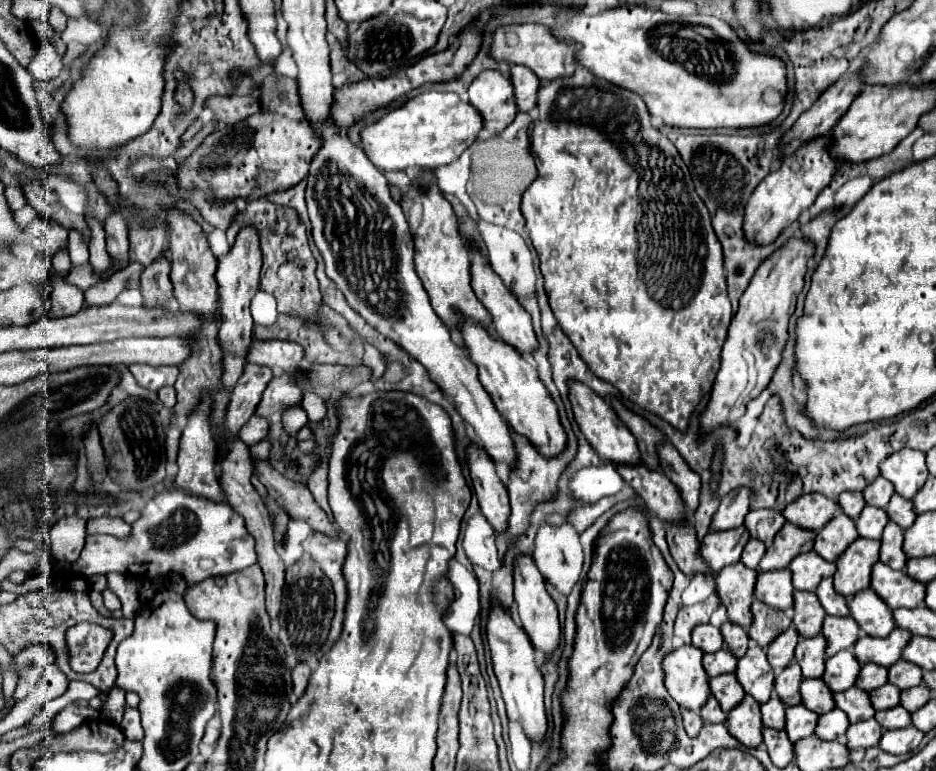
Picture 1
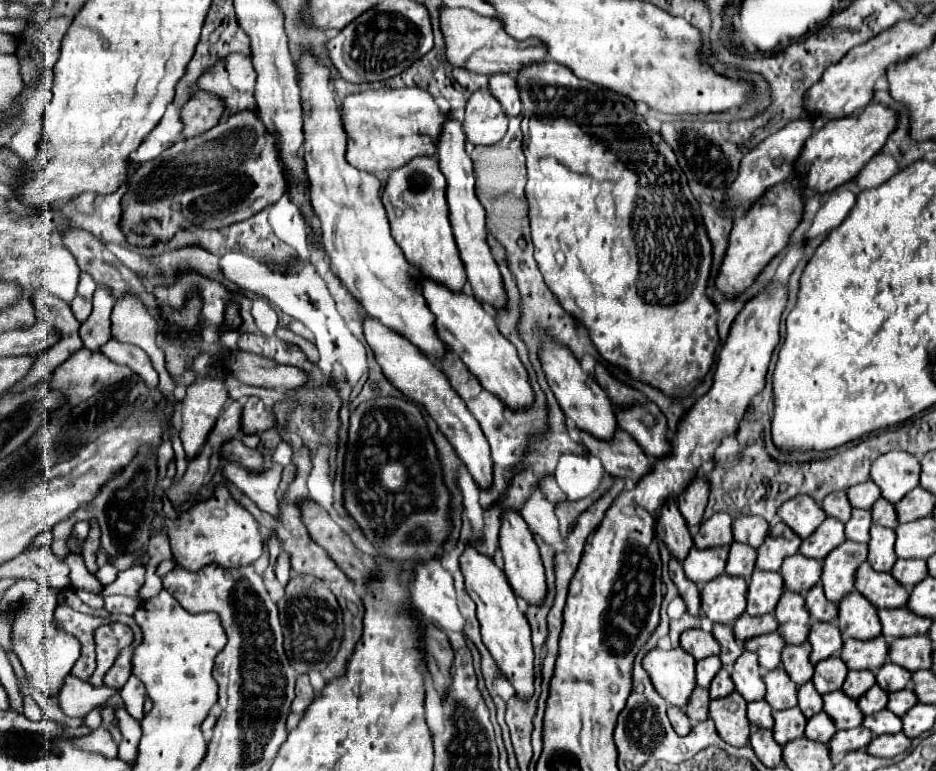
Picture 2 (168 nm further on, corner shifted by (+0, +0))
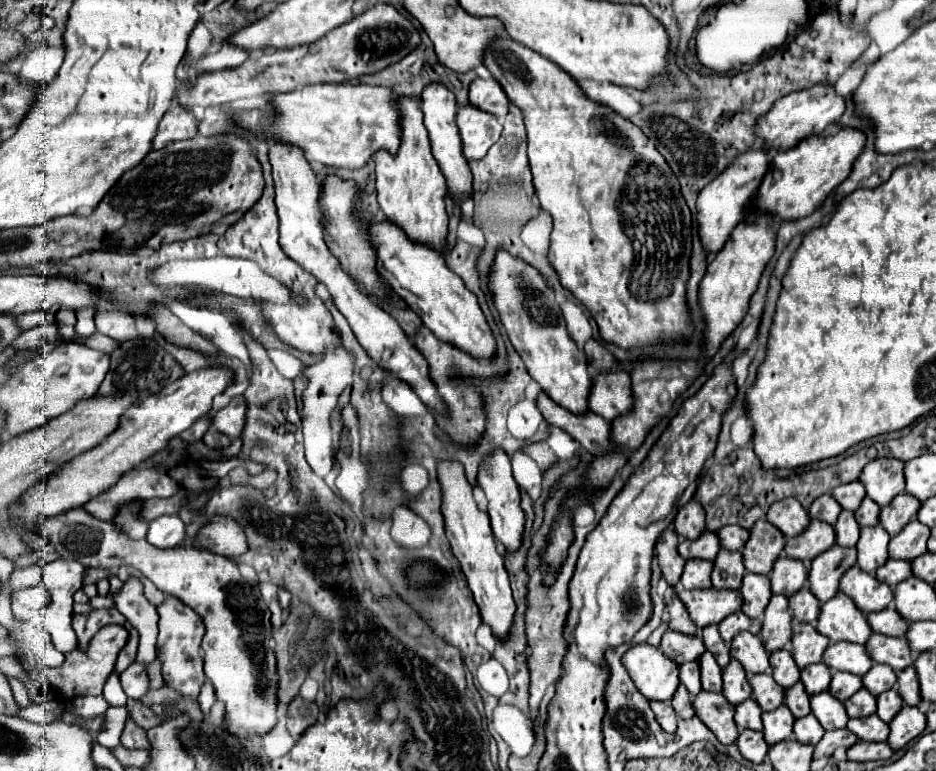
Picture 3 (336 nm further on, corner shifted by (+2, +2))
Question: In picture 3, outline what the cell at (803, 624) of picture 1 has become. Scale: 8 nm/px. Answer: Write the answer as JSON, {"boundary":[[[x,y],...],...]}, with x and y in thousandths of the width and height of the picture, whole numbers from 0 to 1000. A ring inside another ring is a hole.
{"boundary":[[[825,773],[818,786],[814,817],[812,817],[812,827],[818,846],[827,846],[844,838],[844,807],[846,799],[842,791],[842,776]]]}

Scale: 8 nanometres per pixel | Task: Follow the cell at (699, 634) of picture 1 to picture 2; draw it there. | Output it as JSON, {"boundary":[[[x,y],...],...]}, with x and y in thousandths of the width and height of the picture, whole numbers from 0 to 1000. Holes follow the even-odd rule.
{"boundary":[[[748,815],[735,817],[726,825],[726,838],[737,846],[744,856],[756,853],[756,851],[765,851],[769,848],[769,835],[765,833],[765,827],[761,825],[761,820],[752,820]]]}

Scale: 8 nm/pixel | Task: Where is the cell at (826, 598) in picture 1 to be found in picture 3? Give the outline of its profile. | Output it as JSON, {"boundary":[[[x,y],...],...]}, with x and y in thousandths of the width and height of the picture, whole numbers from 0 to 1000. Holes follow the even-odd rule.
{"boundary":[[[857,760],[848,773],[842,776],[842,781],[844,781],[844,791],[846,791],[848,804],[870,809],[870,804],[874,802],[874,778],[865,768],[863,760]]]}

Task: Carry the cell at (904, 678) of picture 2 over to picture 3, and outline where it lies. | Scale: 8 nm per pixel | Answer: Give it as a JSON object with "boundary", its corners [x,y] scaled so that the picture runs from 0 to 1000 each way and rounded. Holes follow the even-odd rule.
{"boundary":[[[934,861],[934,864],[921,877],[921,890],[923,890],[929,900],[938,903],[940,898],[947,898],[947,895],[955,892],[955,877],[957,877],[957,872],[955,872],[953,866],[947,866],[947,861],[944,861],[944,864],[942,864],[942,861]]]}

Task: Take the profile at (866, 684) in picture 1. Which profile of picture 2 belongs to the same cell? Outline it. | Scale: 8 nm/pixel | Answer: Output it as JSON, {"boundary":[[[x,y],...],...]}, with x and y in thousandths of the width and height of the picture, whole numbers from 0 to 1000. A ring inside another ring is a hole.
{"boundary":[[[908,869],[904,877],[904,885],[900,890],[900,895],[910,903],[910,905],[919,905],[921,900],[925,900],[927,892],[932,892],[936,887],[936,877],[929,869]]]}

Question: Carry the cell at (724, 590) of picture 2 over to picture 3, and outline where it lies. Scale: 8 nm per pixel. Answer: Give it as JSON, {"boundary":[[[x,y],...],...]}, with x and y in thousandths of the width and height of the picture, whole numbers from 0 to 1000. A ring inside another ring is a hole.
{"boundary":[[[724,757],[722,770],[746,815],[769,809],[776,799],[791,791],[788,765],[756,763],[750,768],[733,768],[733,765],[726,768],[726,757]]]}

